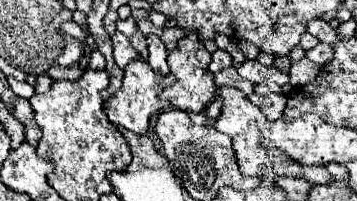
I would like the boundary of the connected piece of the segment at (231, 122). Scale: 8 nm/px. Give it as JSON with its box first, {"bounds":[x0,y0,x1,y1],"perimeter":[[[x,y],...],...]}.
{"bounds":[213,86,333,184],"perimeter":[[[221,86],[221,98],[223,98],[221,116],[213,122],[213,126],[233,140],[237,164],[243,176],[267,176],[267,178],[271,178],[273,174],[293,176],[293,178],[303,178],[311,184],[329,184],[333,180],[333,176],[327,172],[325,166],[303,166],[303,164],[297,164],[295,160],[289,160],[289,156],[285,156],[285,152],[281,152],[279,148],[265,148],[261,142],[263,128],[265,128],[265,116],[257,106],[253,106],[247,100],[245,94],[241,94],[239,90],[231,86]]]}

